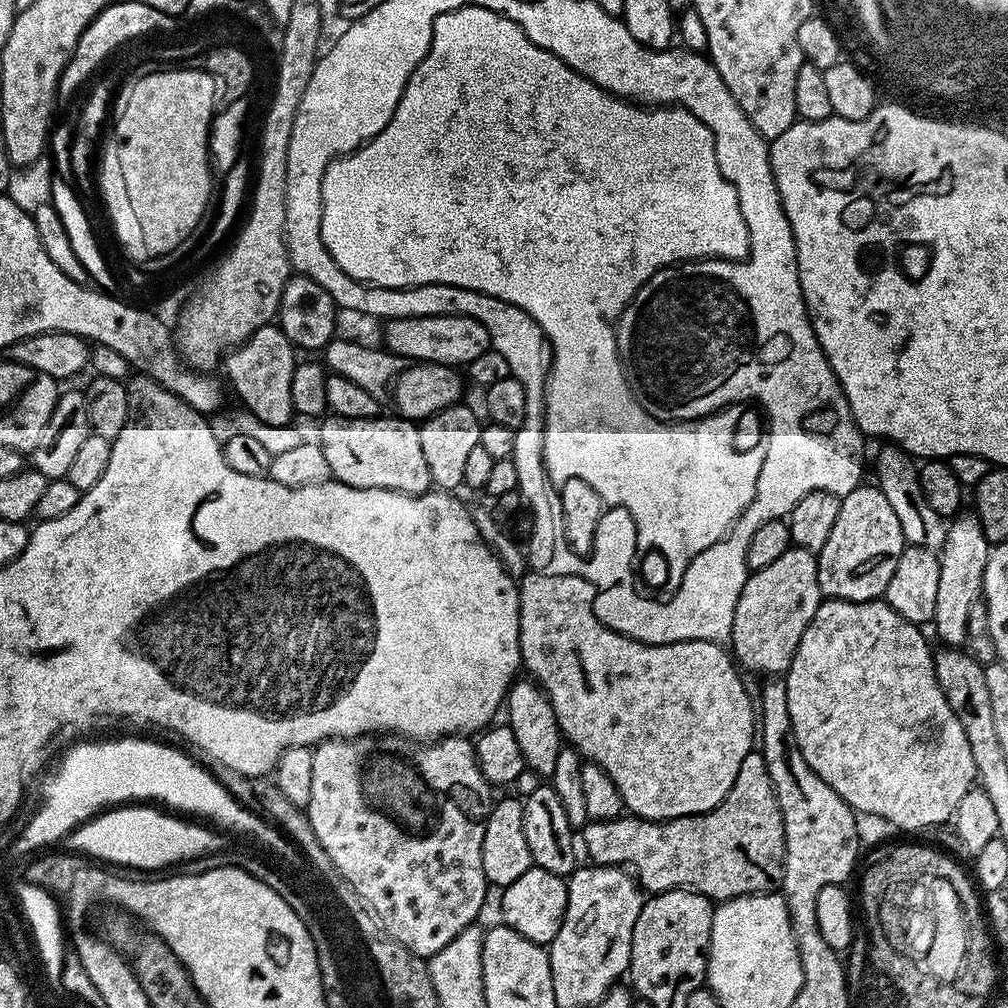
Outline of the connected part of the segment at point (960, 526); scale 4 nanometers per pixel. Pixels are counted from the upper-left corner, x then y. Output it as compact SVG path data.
M964 510L951 517L944 544L938 550L938 599L934 602L934 618L931 621L940 635L941 645L960 646L967 641L970 606L981 599L984 591L984 571L989 551L988 539L975 511Z

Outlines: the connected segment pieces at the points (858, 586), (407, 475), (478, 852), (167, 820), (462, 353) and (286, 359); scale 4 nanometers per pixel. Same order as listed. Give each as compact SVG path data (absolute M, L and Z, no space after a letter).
M861 483L843 496L834 530L830 530L826 546L816 556L821 597L850 602L881 599L894 566L898 566L898 558L904 553L906 541L894 509L886 502L886 494L882 494L880 487L869 484Z
M381 414L372 420L347 420L329 415L323 421L325 424L321 426L318 437L322 454L326 454L332 476L341 484L420 496L429 491L433 483L426 458L422 455L419 427L411 419L387 415Z
M369 734L322 740L315 745L312 757L314 771L310 785L310 802L306 809L310 826L314 826L318 842L342 879L356 891L362 901L370 903L375 912L380 913L400 945L416 956L431 958L438 954L438 950L442 950L442 946L450 946L450 942L454 942L454 938L458 938L462 930L473 927L477 923L476 915L483 910L484 899L490 891L488 879L482 870L482 838L494 803L493 785L482 774L473 741L460 734L431 742L417 742L395 734Z
M120 806L105 811L73 829L66 838L67 849L108 860L114 866L152 870L176 866L180 862L212 854L223 848L224 840L218 833L202 826L186 824L152 808L155 807Z
M431 316L390 320L383 325L387 351L413 362L441 366L467 366L478 354L489 351L488 331L472 316Z
M275 323L259 328L239 348L227 353L228 380L236 387L236 392L244 403L241 405L261 422L270 426L282 427L293 423L290 382L294 378L294 370L298 363L296 355L298 355L297 349Z

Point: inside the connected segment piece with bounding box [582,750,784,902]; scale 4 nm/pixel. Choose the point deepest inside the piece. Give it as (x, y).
(737, 849)

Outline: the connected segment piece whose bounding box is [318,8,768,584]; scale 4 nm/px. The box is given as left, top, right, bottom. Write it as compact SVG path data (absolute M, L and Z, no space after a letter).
M468 8L468 12L452 12L452 16L440 16L440 24L436 24L436 44L432 44L432 56L428 56L428 60L424 60L424 68L420 68L420 72L416 72L416 80L412 80L412 88L408 88L408 96L404 96L404 104L400 104L400 112L396 112L396 120L392 120L392 128L388 128L388 132L384 132L384 136L380 136L380 140L376 140L376 144L372 144L372 148L368 148L368 152L360 152L360 156L353 156L352 159L344 160L343 163L332 167L331 171L328 172L327 179L322 181L324 204L318 209L320 213L320 237L322 240L328 240L326 250L338 262L338 266L343 272L350 274L350 278L359 280L361 284L377 288L417 288L423 284L462 286L466 290L481 292L483 296L493 296L526 310L526 314L530 314L530 318L534 318L534 322L538 322L538 326L544 331L544 335L548 337L549 344L552 345L552 366L550 379L546 385L546 411L544 414L544 468L548 471L548 479L556 486L561 486L568 479L581 479L582 482L586 482L586 485L594 488L605 505L617 505L628 510L633 521L638 522L639 526L644 526L644 534L642 534L644 546L654 546L656 544L666 554L666 558L668 558L668 562L672 566L672 574L674 574L674 578L672 578L674 582L672 584L676 584L677 580L680 579L680 572L683 572L683 567L687 563L688 557L702 554L702 550L714 546L714 542L718 542L728 535L732 530L733 522L740 517L742 510L746 510L746 506L750 506L750 502L754 498L754 490L758 486L758 474L762 470L762 462L766 458L768 441L762 438L752 448L746 448L746 450L730 446L730 444L736 444L736 430L740 430L738 424L740 424L745 410L749 407L744 402L730 404L726 408L721 408L719 412L713 412L711 416L701 416L699 420L665 422L654 419L632 397L632 391L628 388L628 380L624 376L620 358L616 354L614 321L619 317L621 310L632 301L636 291L654 273L660 272L664 268L670 268L673 264L683 264L690 260L711 260L713 258L718 260L739 260L741 262L747 260L750 238L746 230L746 218L742 218L742 206L738 206L738 194L734 190L734 186L730 186L730 182L724 177L722 170L718 170L718 158L714 150L712 131L702 122L698 122L698 118L694 118L694 114L690 114L685 108L679 106L641 106L622 100L619 96L614 96L611 92L602 90L594 82L590 82L588 77L579 76L566 62L562 62L554 54L544 50L536 52L537 48L537 44L528 44L528 40L524 40L524 36L520 36L520 32L516 32L516 28L512 28L512 24L508 24L508 20L500 20L500 16L492 16L492 12L476 12L476 8Z

